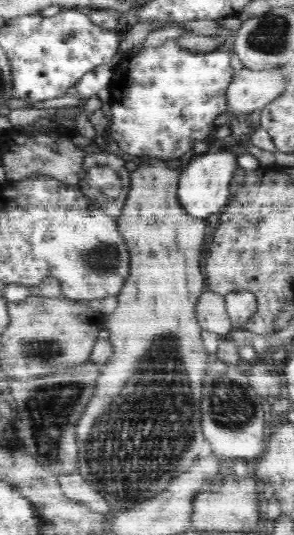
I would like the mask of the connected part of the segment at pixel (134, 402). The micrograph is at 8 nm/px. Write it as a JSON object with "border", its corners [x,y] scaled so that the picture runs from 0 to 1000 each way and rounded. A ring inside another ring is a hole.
{"border":[[[514,292],[469,295],[466,307],[466,316],[442,323],[446,338],[429,379],[415,387],[412,402],[395,406],[405,432],[415,436],[442,477],[442,512],[398,551],[398,574],[381,587],[357,591],[357,596],[347,600],[347,611],[371,619],[367,636],[384,647],[384,660],[354,679],[357,690],[344,690],[344,701],[330,705],[323,742],[310,742],[310,750],[296,753],[289,772],[262,787],[262,843],[269,843],[262,877],[269,877],[276,892],[296,895],[303,903],[316,903],[323,918],[337,918],[344,925],[378,925],[398,936],[452,936],[446,944],[466,944],[480,936],[500,936],[507,929],[527,929],[527,925],[554,921],[575,910],[582,895],[595,895],[602,888],[616,888],[616,884],[629,884],[629,880],[643,880],[656,873],[663,854],[718,847],[711,828],[690,817],[690,809],[684,809],[690,804],[684,804],[684,794],[677,794],[684,791],[677,750],[684,750],[690,708],[704,697],[711,662],[694,652],[690,636],[680,628],[690,615],[684,615],[673,594],[663,589],[677,553],[704,540],[701,518],[684,512],[684,499],[677,497],[680,465],[690,462],[690,454],[697,454],[697,411],[636,400],[609,383],[599,361],[619,316],[575,314],[571,299],[520,295]],[[391,828],[432,828],[432,850],[425,850],[425,839],[418,839],[418,850],[405,850],[405,836],[391,836]]]}

